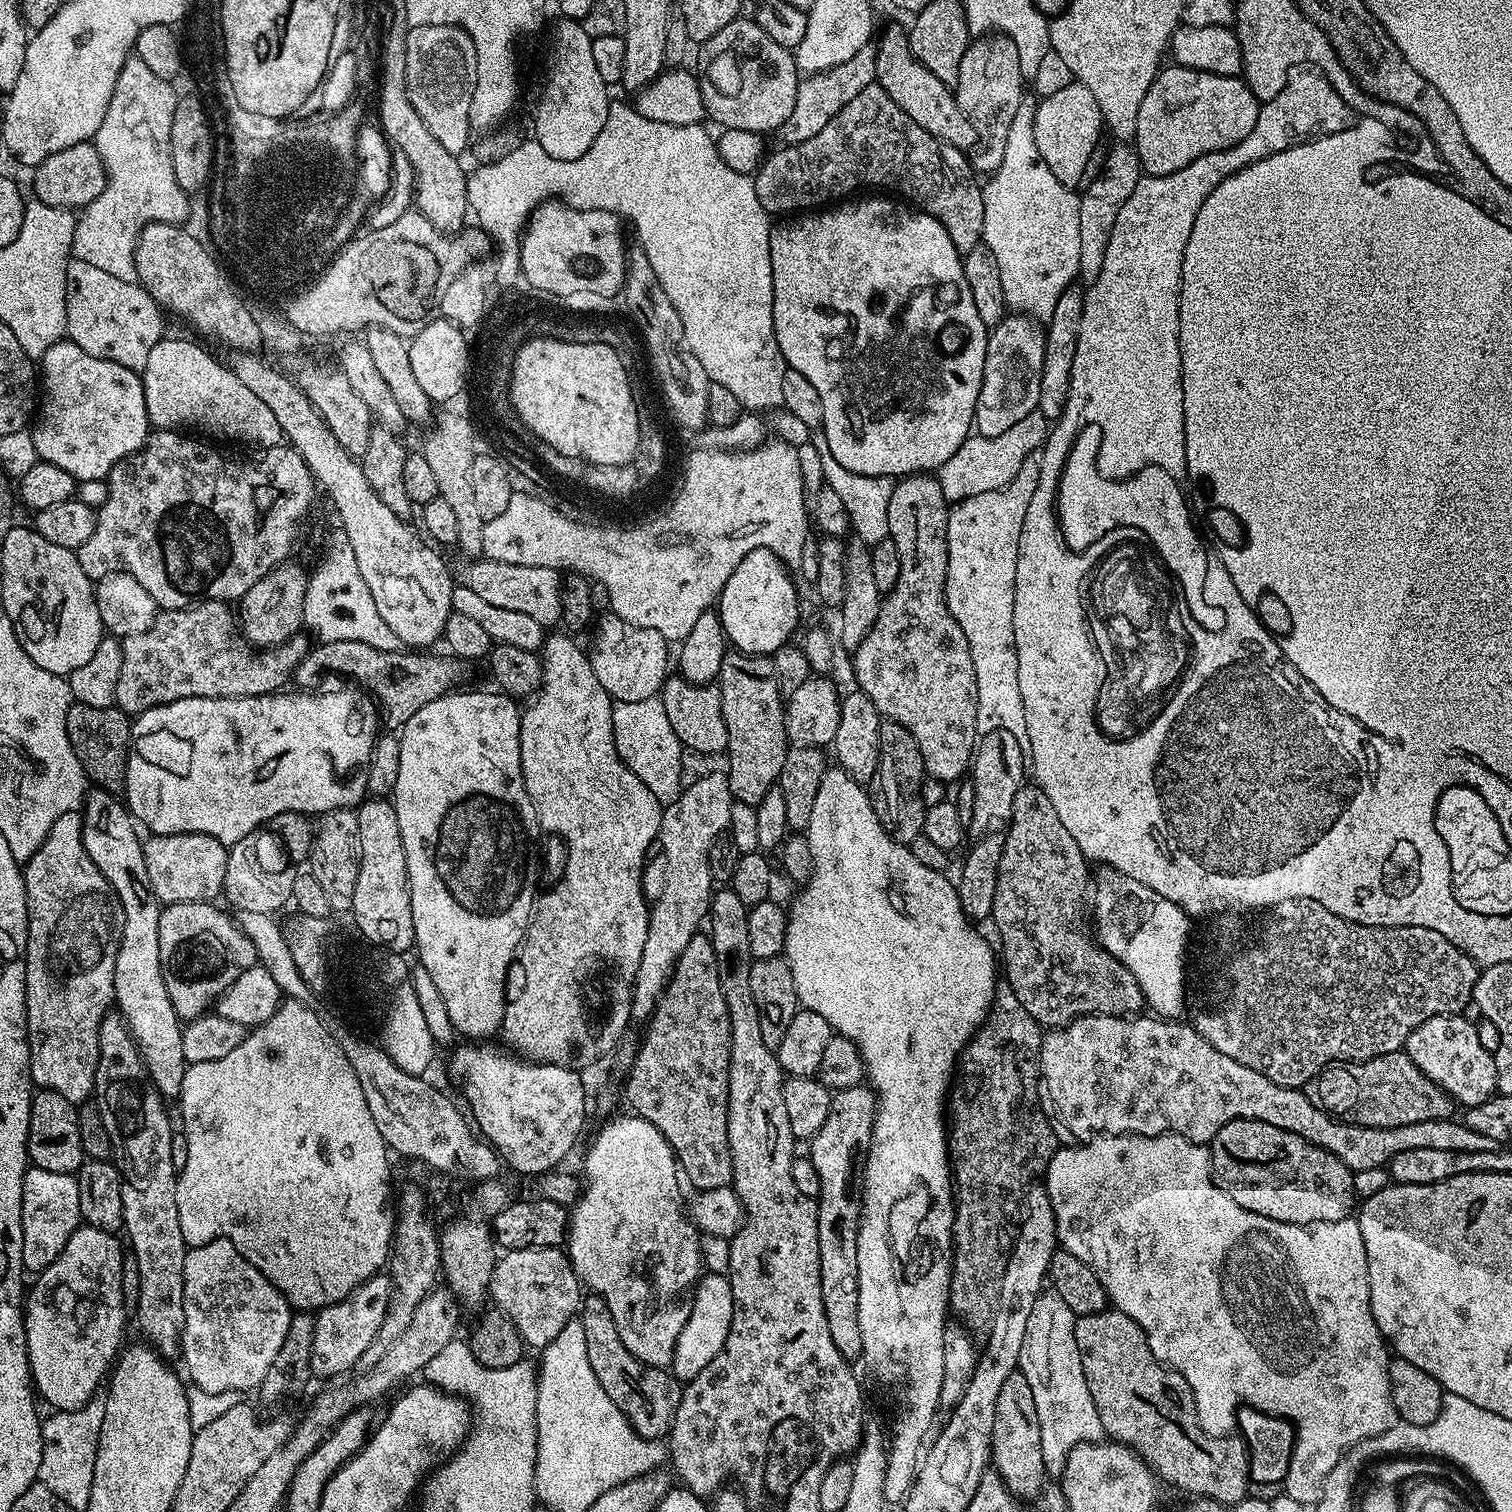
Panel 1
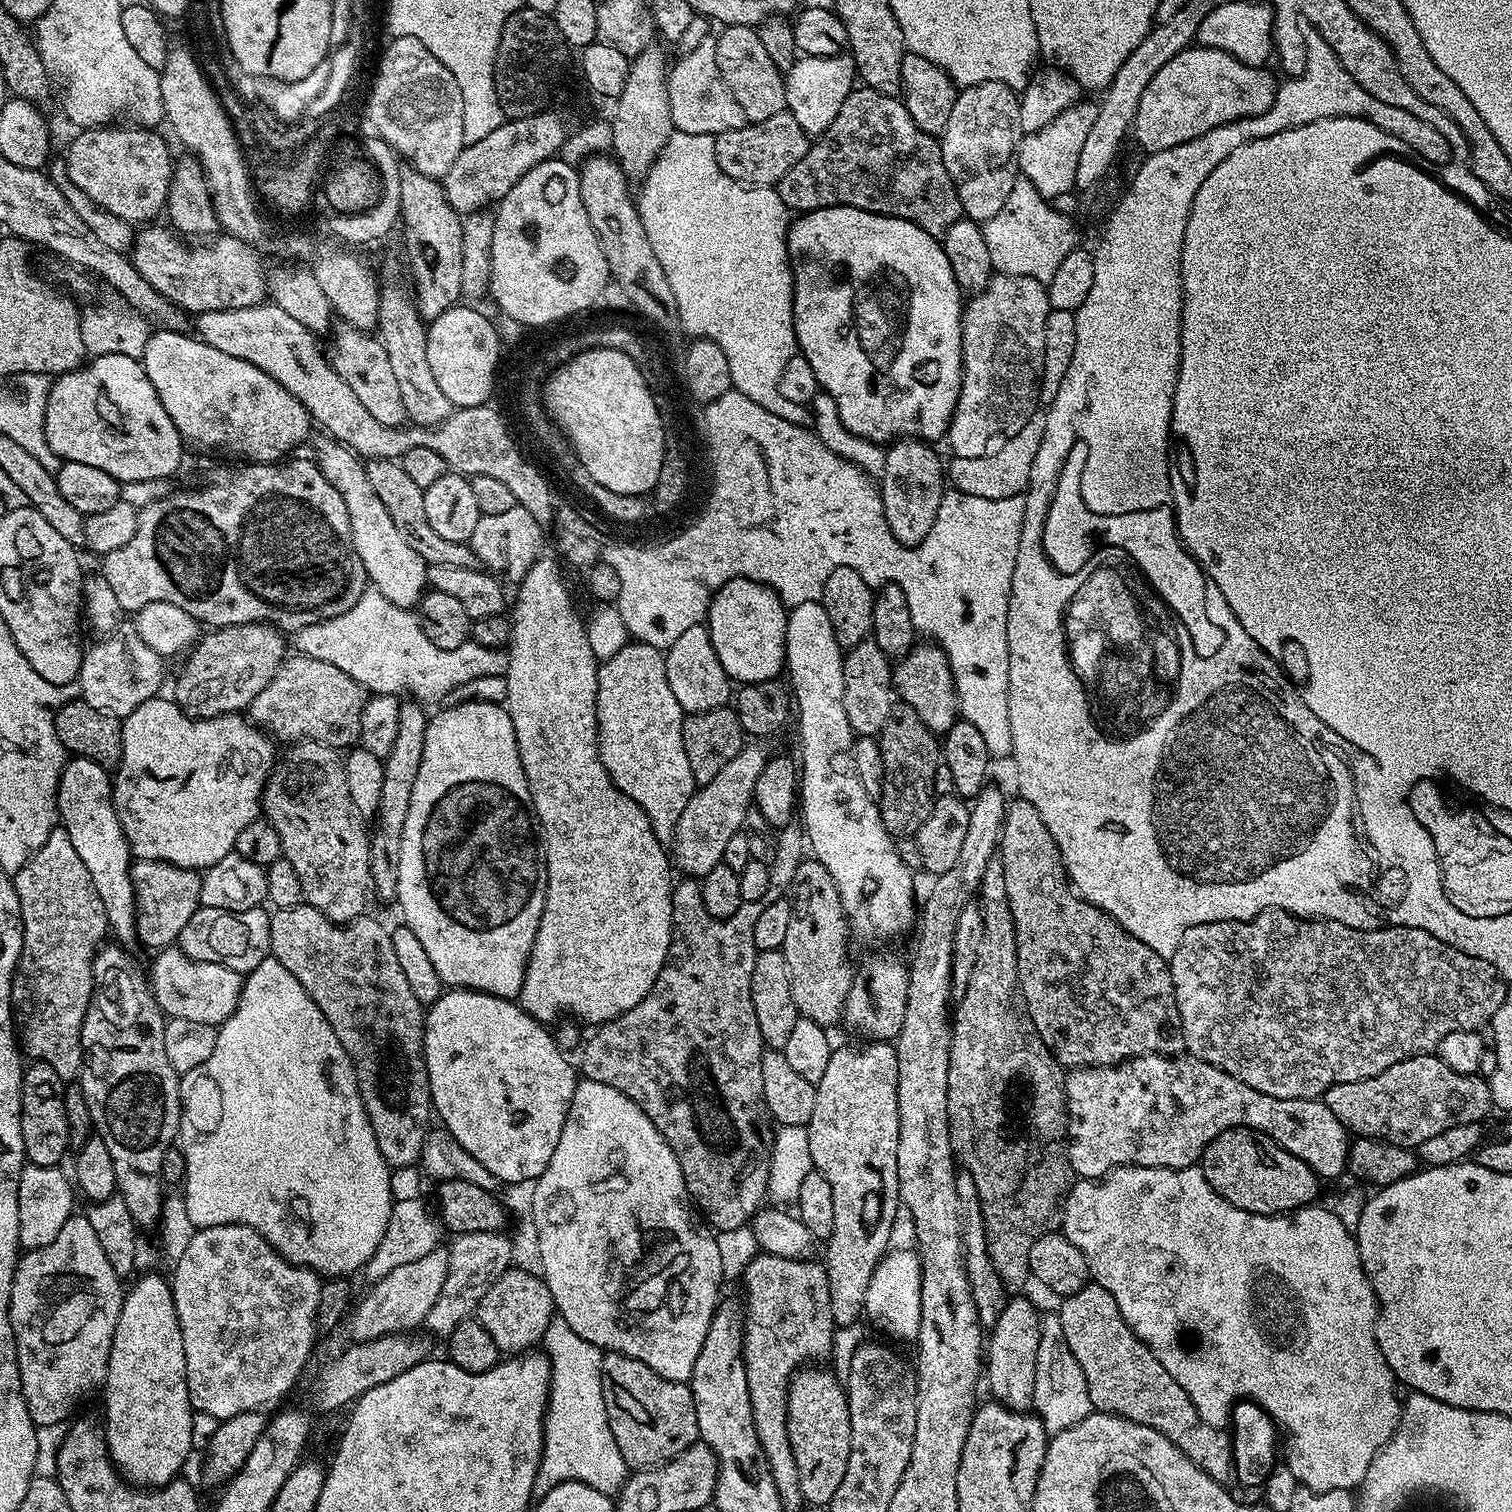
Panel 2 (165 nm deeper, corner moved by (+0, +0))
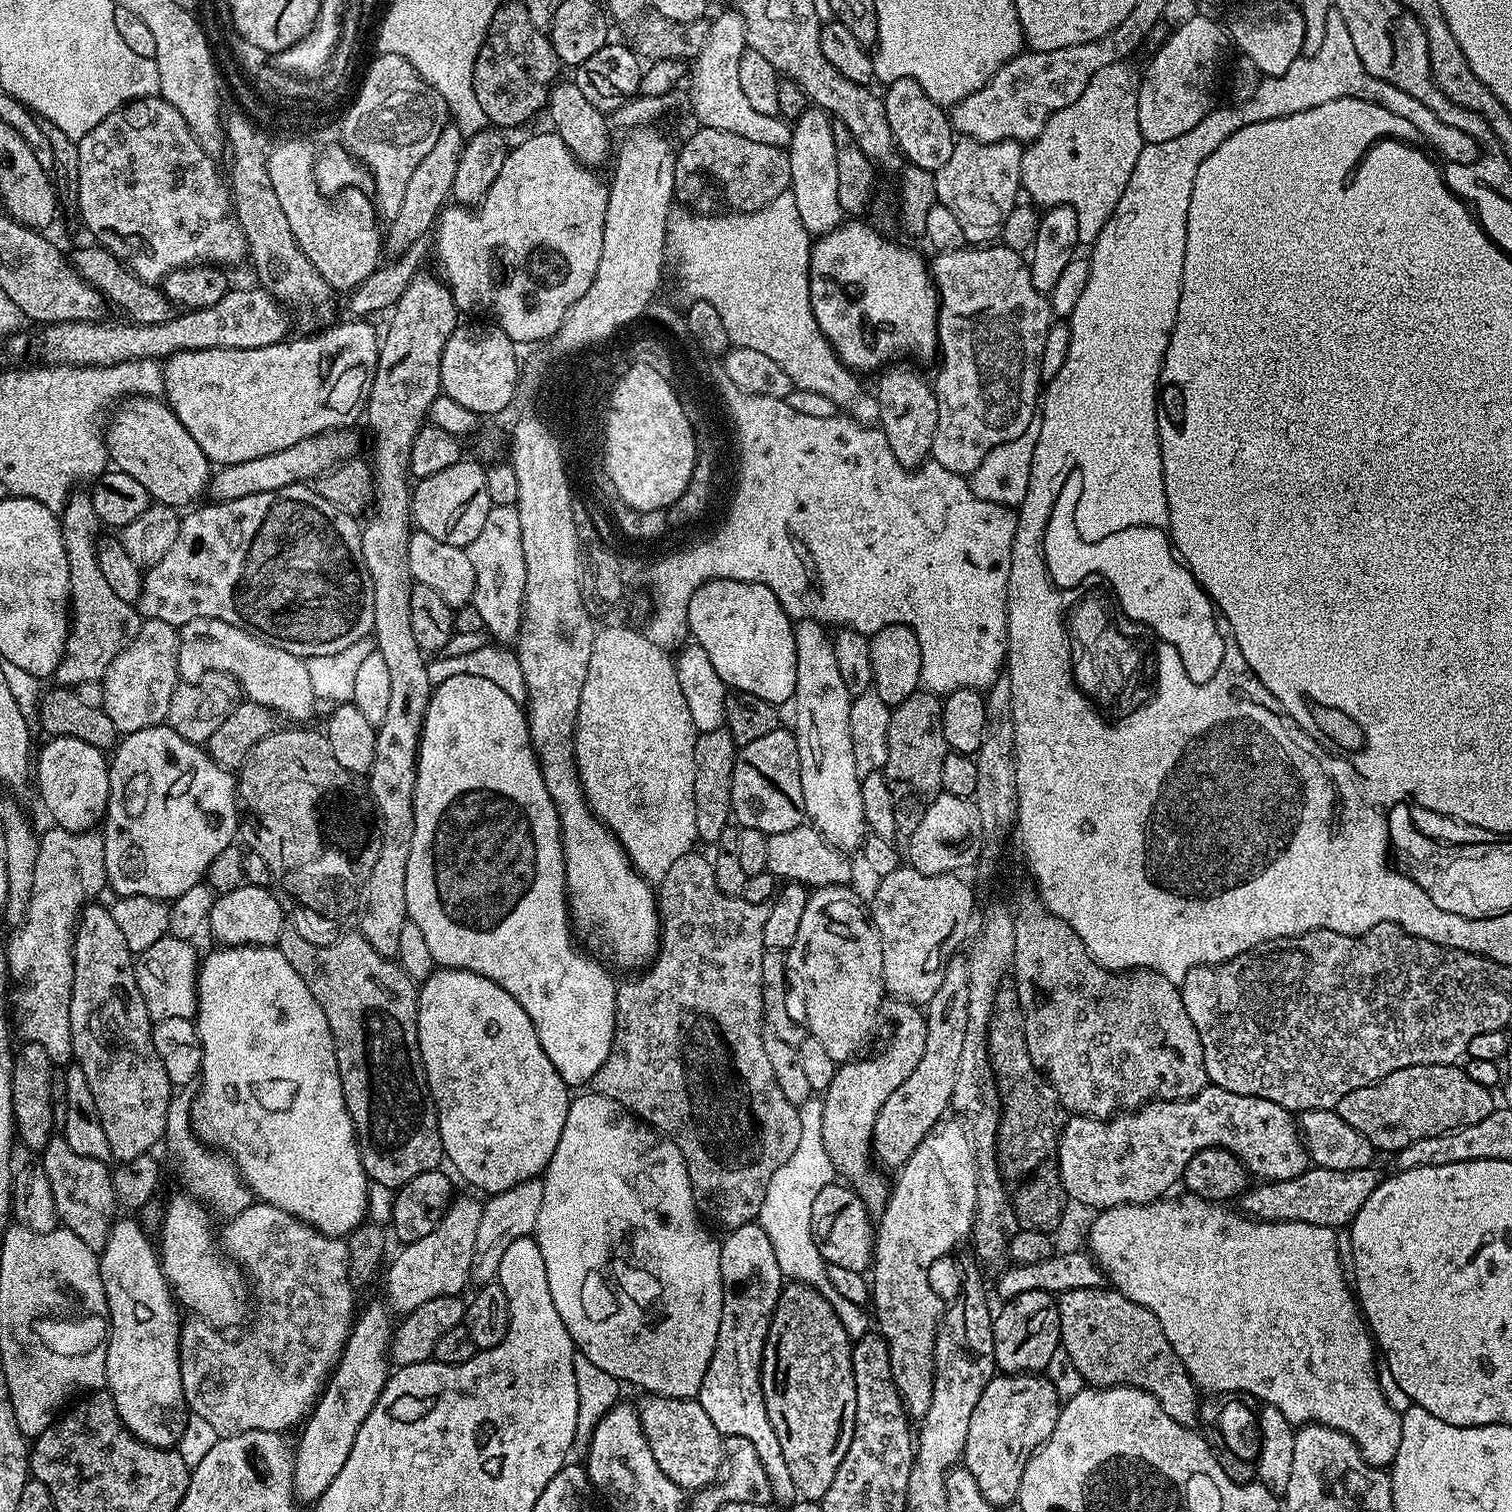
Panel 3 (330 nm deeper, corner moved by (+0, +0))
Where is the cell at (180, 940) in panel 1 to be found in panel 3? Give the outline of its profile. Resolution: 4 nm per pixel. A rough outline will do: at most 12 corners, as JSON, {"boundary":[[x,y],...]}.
{"boundary":[[247,882],[213,899],[220,946],[276,946],[286,930],[271,887]]}

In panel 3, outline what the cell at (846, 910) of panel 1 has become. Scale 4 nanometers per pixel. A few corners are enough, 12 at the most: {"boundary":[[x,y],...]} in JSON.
{"boundary":[[829,629],[796,630],[804,814],[835,848],[866,835],[850,706]]}

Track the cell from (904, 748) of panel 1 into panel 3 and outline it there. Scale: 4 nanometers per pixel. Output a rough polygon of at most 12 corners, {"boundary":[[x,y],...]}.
{"boundary":[[941,697],[892,709],[882,771],[896,831],[918,830],[942,791]]}

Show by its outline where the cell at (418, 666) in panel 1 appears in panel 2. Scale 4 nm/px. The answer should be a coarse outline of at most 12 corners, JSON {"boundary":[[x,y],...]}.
{"boundary":[[292,654],[246,715],[273,737],[357,743],[370,699]]}

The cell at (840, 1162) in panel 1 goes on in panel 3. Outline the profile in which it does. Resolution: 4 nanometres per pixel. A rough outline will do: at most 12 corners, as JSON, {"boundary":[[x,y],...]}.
{"boundary":[[893,999],[892,1041],[841,1063],[822,1093],[822,1146],[869,1213],[890,1180],[874,1163],[882,1102],[914,1074],[923,1011]]}

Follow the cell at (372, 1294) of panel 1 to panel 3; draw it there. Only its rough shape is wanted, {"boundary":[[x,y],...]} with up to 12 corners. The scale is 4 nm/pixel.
{"boundary":[[457,1195],[384,1280],[407,1314],[469,1285],[483,1203]]}

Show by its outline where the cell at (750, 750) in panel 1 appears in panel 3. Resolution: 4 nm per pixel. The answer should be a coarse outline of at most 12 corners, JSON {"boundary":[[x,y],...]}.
{"boundary":[[811,823],[769,836],[768,871],[813,889],[852,864]]}

